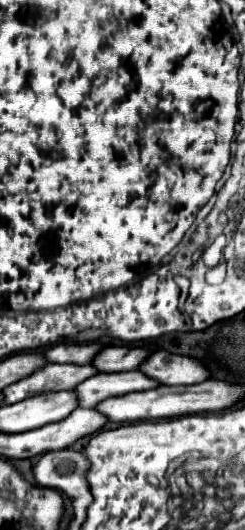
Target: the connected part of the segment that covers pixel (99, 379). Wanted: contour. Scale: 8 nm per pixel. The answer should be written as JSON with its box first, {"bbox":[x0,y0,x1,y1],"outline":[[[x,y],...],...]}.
{"bbox":[75,371,159,407],"outline":[[[127,371],[127,373],[97,373],[85,379],[81,385],[75,387],[79,407],[95,407],[103,399],[127,395],[133,391],[153,389],[159,383],[145,377],[141,371]]]}

